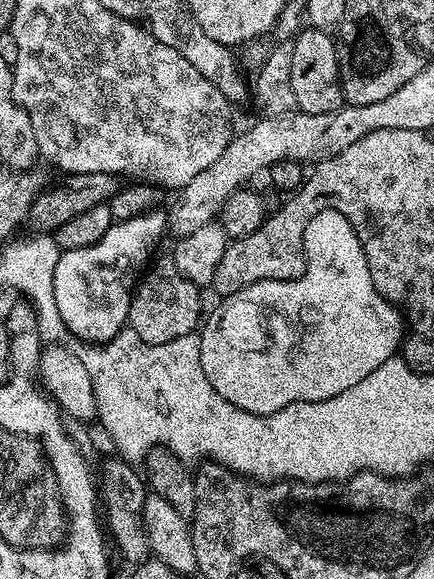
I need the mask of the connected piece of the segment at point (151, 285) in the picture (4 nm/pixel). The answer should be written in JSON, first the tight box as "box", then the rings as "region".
{"box":[128,263,202,345],"region":[[[172,263],[157,265],[133,290],[129,308],[128,328],[134,329],[139,339],[148,345],[171,343],[183,335],[194,332],[202,324],[201,313],[202,290],[191,279],[183,279]]]}

